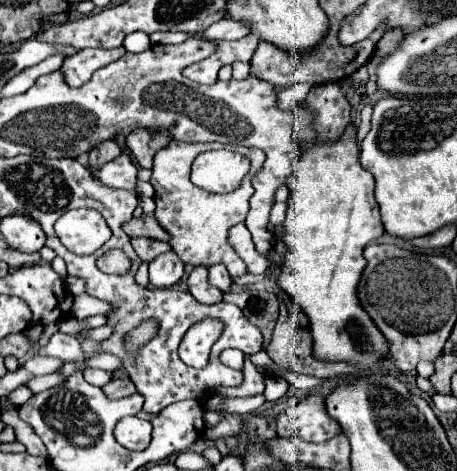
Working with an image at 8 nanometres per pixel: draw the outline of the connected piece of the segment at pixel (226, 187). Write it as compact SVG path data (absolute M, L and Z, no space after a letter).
M206 151L202 155L196 157L196 161L192 163L192 183L204 183L204 187L210 187L210 193L230 193L234 191L242 179L246 177L246 173L250 171L250 161L240 155L240 153L232 153L232 151Z

